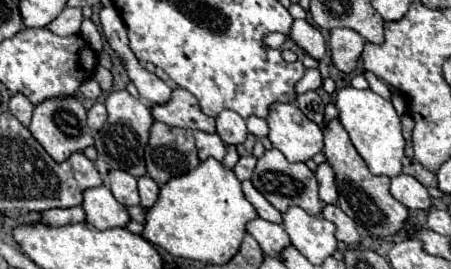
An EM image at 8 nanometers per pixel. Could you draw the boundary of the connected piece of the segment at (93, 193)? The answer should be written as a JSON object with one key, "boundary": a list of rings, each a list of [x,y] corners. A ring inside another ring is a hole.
{"boundary":[[[106,186],[88,188],[84,192],[82,208],[86,212],[86,222],[98,230],[108,230],[128,224],[126,206],[122,206]]]}

